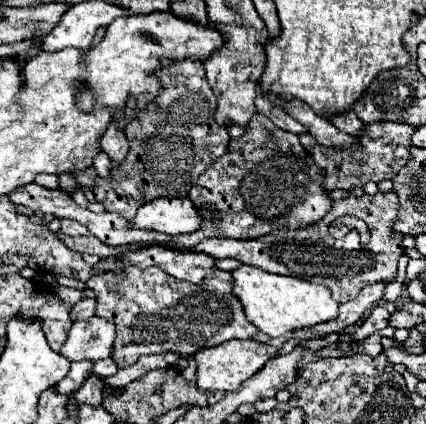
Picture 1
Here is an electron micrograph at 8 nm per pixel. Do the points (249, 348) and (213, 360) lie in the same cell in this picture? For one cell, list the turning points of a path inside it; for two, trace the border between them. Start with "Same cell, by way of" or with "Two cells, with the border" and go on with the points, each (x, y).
Same cell, by way of (233, 355)

